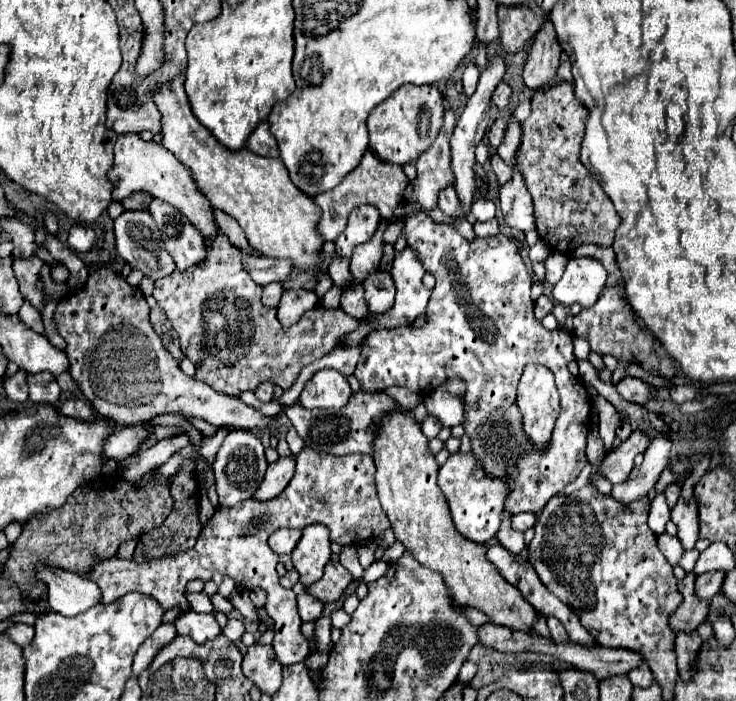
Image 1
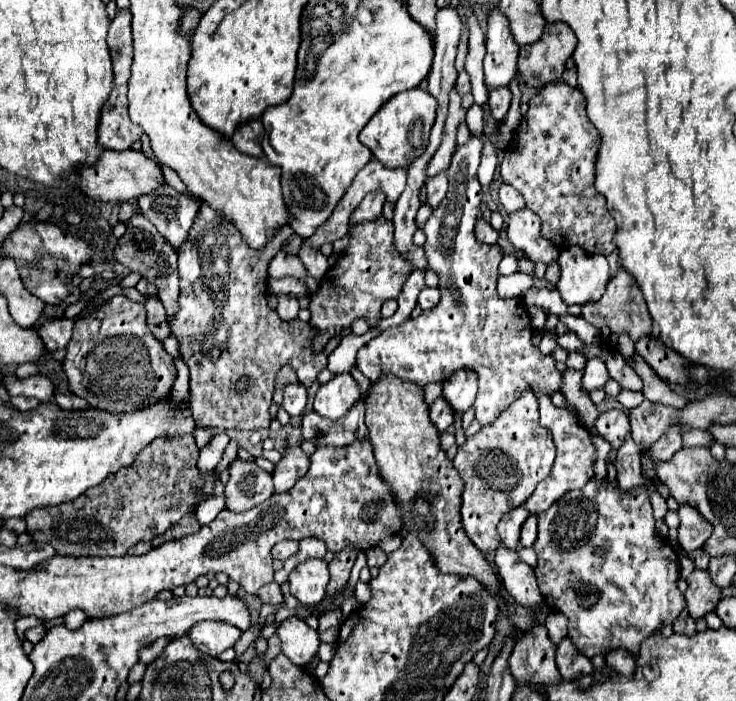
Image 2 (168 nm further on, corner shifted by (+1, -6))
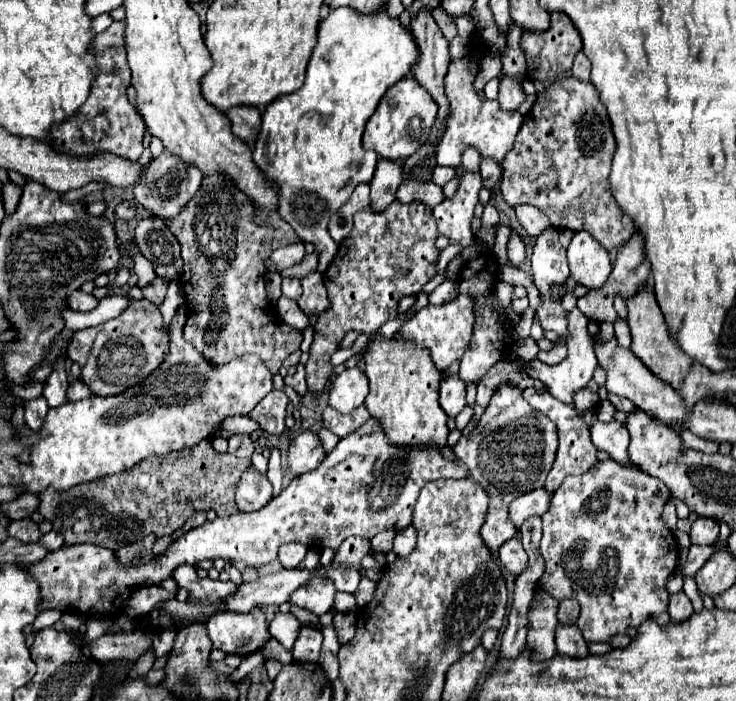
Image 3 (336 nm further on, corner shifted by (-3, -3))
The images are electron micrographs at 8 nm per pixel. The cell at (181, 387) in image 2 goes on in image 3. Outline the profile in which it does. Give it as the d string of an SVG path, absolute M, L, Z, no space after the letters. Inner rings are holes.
M140 219L136 225L136 243L142 255L152 263L158 277L172 281L180 277L180 245L176 237L168 231L166 223L162 223L162 219Z

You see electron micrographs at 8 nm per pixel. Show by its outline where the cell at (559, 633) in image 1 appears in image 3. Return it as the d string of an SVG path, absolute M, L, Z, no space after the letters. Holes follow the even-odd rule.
M566 599L566 601L560 601L560 607L558 607L558 621L562 625L568 625L568 623L574 623L578 619L578 605L574 599Z

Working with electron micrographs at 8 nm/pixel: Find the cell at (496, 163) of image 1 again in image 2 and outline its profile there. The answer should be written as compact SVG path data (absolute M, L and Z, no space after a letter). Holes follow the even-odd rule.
M508 184L500 186L500 202L502 202L502 206L504 206L504 210L508 214L518 212L518 210L522 210L526 206L522 194L518 190L512 190L512 186L508 186Z

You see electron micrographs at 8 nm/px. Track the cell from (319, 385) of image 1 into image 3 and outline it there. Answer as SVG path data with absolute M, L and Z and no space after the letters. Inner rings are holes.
M344 369L330 385L328 405L340 413L352 413L368 395L368 379L360 369Z

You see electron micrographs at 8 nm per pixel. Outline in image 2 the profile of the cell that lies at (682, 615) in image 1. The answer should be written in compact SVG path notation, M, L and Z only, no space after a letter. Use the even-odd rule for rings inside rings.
M694 568L692 574L686 578L688 590L686 590L686 604L690 610L690 616L702 618L706 612L712 612L716 604L720 602L720 588L712 582L708 570Z

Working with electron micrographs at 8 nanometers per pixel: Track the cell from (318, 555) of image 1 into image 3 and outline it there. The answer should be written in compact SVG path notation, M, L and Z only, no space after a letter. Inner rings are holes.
M312 579L308 587L300 587L300 591L294 591L290 601L316 615L322 615L332 609L334 593L336 587L332 587L332 583L324 583L324 579Z

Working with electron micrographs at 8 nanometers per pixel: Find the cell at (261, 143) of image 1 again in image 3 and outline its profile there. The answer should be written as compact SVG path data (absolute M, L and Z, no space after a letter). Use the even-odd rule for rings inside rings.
M234 107L226 111L228 119L232 121L232 133L246 141L246 143L254 143L256 135L260 133L260 123L262 123L262 115L256 107Z

